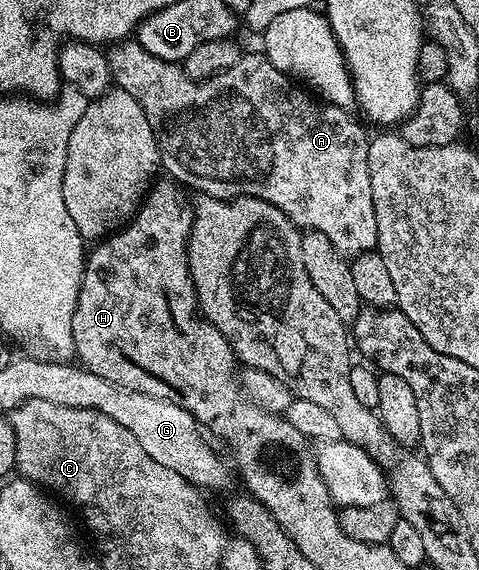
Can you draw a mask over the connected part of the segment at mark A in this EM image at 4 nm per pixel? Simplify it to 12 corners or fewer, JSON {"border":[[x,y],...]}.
{"border":[[112,43],[170,179],[378,245],[369,136],[259,50],[205,80]]}

